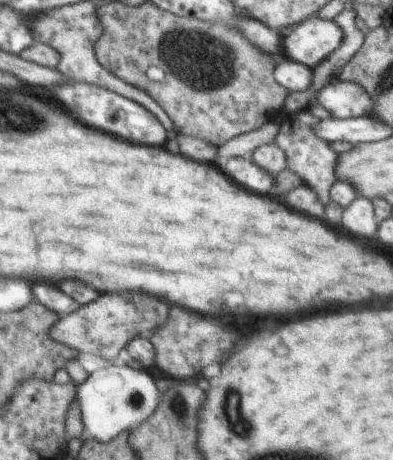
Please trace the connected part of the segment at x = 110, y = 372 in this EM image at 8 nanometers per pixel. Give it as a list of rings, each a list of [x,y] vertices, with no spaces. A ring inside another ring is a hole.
[[[111,362],[108,367],[88,375],[78,387],[77,397],[83,428],[89,432],[88,437],[104,443],[122,431],[133,431],[144,422],[155,411],[162,395],[158,392],[152,375],[146,371],[120,362]]]

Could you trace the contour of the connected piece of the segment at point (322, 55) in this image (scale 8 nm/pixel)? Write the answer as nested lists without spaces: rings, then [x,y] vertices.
[[[313,16],[284,32],[283,52],[286,58],[313,69],[343,43],[345,32],[334,19]]]

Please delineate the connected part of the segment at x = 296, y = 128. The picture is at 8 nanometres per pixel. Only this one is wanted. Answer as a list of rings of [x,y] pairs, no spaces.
[[[309,109],[299,110],[297,113],[286,113],[281,120],[279,133],[275,143],[286,153],[287,167],[302,177],[304,184],[316,192],[317,197],[325,204],[330,200],[329,190],[337,178],[337,154],[329,142],[322,140],[315,133],[315,126],[321,120],[311,114]]]

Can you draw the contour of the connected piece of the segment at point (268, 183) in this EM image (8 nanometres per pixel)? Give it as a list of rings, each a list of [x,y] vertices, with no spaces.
[[[234,157],[224,160],[222,170],[234,178],[240,186],[254,190],[258,194],[274,194],[275,177],[260,168],[250,157]]]

